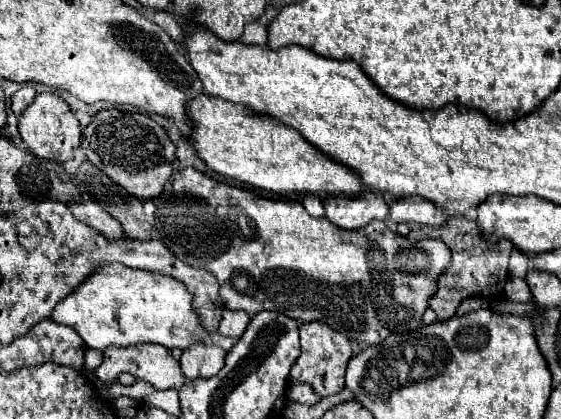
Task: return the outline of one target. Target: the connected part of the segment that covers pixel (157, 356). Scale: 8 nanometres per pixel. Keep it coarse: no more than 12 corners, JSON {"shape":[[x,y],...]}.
{"shape":[[110,346],[96,370],[102,384],[122,372],[156,390],[180,390],[178,360],[166,346]]}

